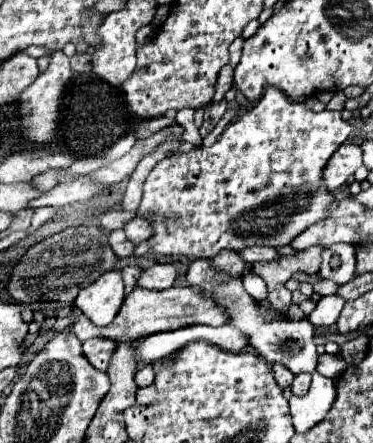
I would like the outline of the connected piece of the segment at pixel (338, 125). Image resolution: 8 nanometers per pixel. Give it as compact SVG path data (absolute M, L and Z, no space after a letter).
M267 87L263 97L259 99L259 103L249 111L245 113L243 117L239 117L235 123L231 123L223 135L217 139L217 143L213 147L197 147L195 151L187 153L187 155L171 155L163 161L159 161L151 173L147 175L147 181L143 185L143 197L141 197L141 203L139 207L135 209L135 215L137 217L143 217L151 223L153 227L153 237L147 239L147 243L151 245L151 253L155 255L185 255L189 259L197 259L197 257L215 257L221 249L245 249L245 247L253 247L253 245L267 245L267 247L283 247L283 245L289 245L297 235L301 235L307 227L311 227L313 223L317 223L319 219L325 219L329 213L333 213L337 207L339 207L339 201L335 201L333 193L325 187L325 181L323 181L323 169L329 161L329 157L335 153L335 149L339 149L339 145L345 143L345 139L349 137L351 133L351 127L347 121L341 119L341 113L339 111L321 111L321 113L315 113L311 109L307 109L303 103L299 101L291 101L287 99L279 89L275 87Z

